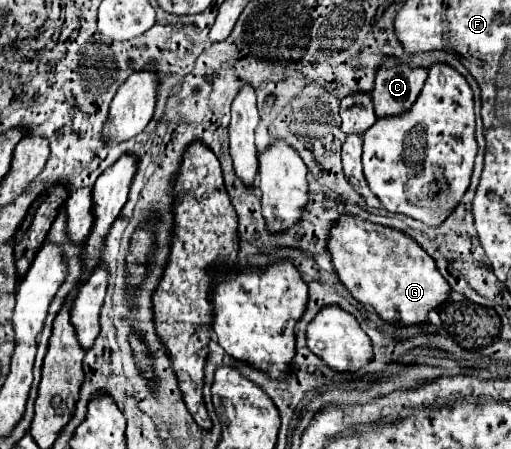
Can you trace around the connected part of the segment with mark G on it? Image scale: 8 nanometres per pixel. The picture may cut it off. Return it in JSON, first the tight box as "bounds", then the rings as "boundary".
{"bounds":[328,215,450,325],"boundary":[[[344,215],[330,233],[328,251],[340,281],[352,297],[362,305],[370,305],[390,325],[424,325],[428,313],[450,299],[450,285],[436,269],[434,259],[402,231]]]}

